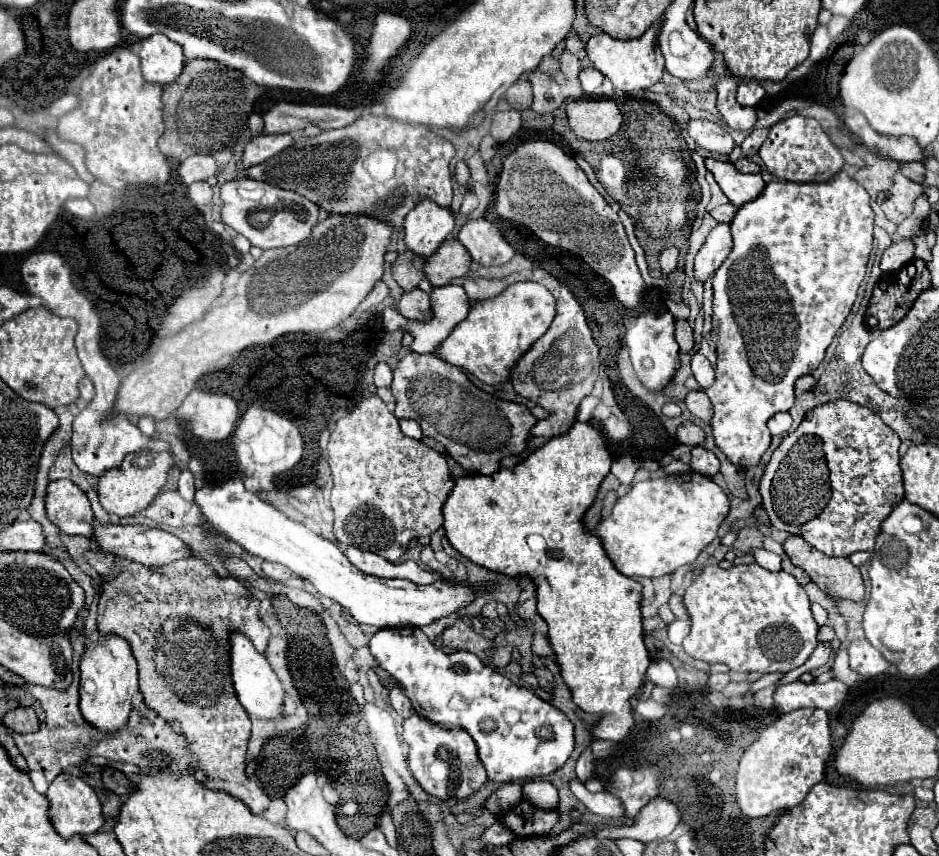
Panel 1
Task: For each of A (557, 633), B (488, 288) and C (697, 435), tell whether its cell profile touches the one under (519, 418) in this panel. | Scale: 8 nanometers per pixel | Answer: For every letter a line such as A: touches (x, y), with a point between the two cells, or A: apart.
A: touches (483, 474)
B: touches (532, 427)
C: apart

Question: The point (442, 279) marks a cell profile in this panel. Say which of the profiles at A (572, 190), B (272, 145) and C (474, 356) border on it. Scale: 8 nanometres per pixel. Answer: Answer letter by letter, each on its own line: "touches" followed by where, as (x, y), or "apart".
A: apart
B: apart
C: apart

